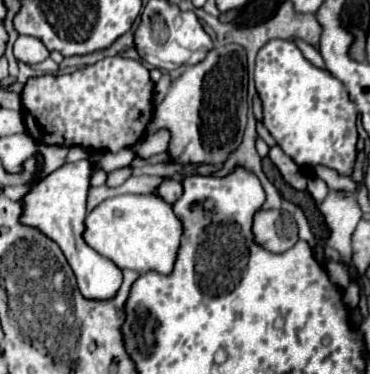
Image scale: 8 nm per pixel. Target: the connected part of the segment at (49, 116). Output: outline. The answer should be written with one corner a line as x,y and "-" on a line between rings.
120,55
66,75
30,77
20,95
24,125
38,145
80,145
110,153
128,149
146,135
154,115
152,101
154,81
148,69

